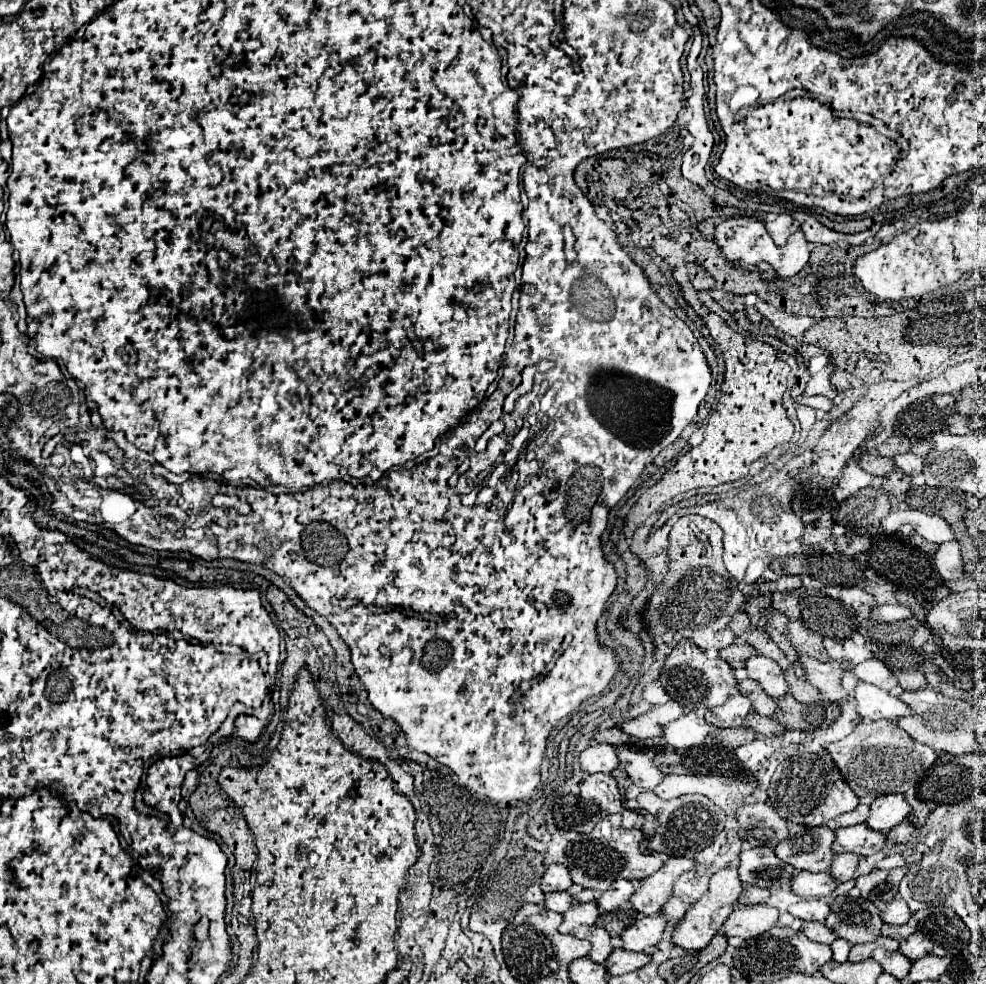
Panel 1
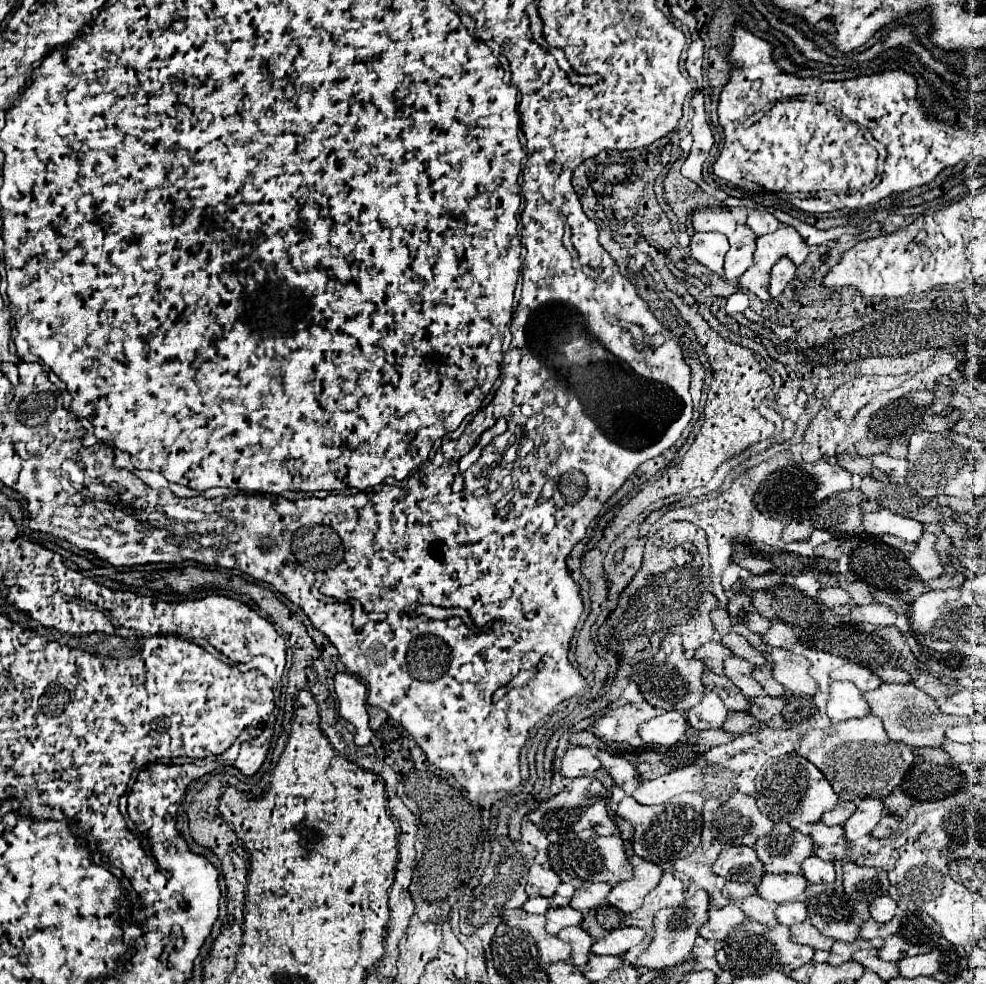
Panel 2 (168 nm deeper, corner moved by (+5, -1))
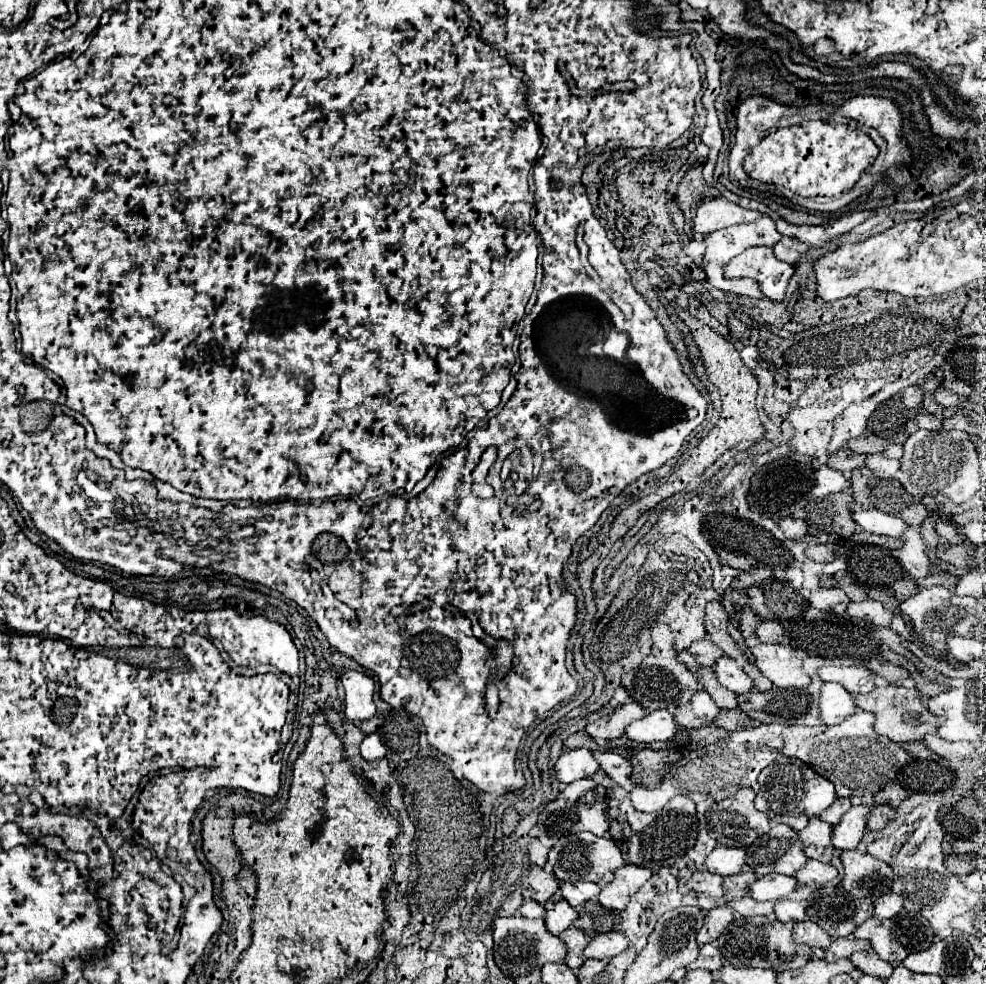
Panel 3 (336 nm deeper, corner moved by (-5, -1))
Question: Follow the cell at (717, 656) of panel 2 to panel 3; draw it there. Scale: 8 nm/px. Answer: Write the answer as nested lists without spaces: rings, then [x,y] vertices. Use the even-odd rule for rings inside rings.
[[[709,639],[693,643],[687,651],[695,657],[699,665],[705,665],[705,667],[713,667],[713,663],[717,663],[717,659],[723,657],[723,651],[719,651],[719,647],[715,647]]]

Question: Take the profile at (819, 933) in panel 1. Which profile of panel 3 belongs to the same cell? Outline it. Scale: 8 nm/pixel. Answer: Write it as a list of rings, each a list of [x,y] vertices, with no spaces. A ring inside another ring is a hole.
[[[813,921],[795,923],[793,939],[795,939],[795,943],[805,943],[809,947],[821,947],[821,949],[827,949],[831,945],[831,937]]]

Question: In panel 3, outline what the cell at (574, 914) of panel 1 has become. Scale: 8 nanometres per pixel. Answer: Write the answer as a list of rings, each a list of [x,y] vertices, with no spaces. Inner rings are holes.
[[[559,893],[545,903],[545,909],[547,909],[545,925],[547,925],[547,931],[553,935],[559,935],[561,931],[569,929],[579,915]]]

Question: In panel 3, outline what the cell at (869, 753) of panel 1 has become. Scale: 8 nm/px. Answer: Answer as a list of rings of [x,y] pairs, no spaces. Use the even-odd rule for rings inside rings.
[[[857,711],[847,717],[843,723],[833,727],[805,727],[805,725],[789,725],[783,731],[785,747],[783,755],[797,757],[805,761],[819,775],[829,779],[835,785],[839,797],[865,797],[875,795],[887,783],[897,781],[901,767],[911,759],[911,755],[895,741],[883,739],[873,731],[875,715]]]

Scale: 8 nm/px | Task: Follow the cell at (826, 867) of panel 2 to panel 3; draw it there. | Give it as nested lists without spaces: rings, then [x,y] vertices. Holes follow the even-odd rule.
[[[807,861],[803,869],[797,871],[797,881],[801,885],[811,885],[811,887],[817,887],[817,885],[823,885],[823,883],[829,883],[837,877],[837,869],[829,863],[821,863],[821,861]]]

